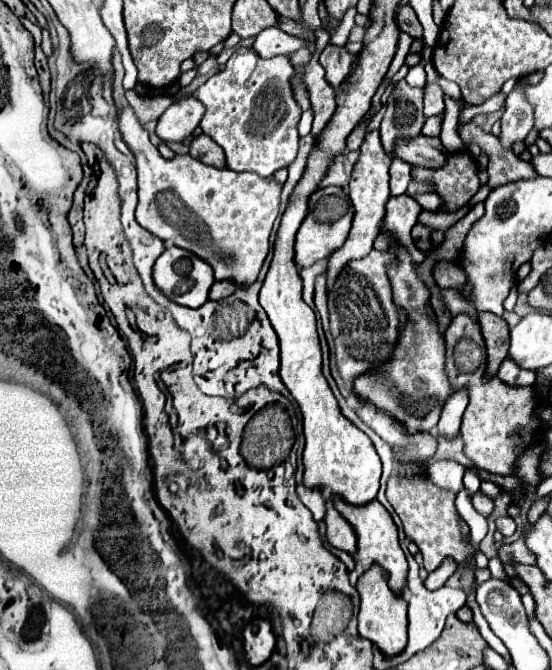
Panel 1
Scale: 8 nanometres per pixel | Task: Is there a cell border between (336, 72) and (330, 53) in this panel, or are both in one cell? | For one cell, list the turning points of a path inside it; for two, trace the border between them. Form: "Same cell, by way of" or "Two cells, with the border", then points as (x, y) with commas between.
Same cell, by way of (330, 64)

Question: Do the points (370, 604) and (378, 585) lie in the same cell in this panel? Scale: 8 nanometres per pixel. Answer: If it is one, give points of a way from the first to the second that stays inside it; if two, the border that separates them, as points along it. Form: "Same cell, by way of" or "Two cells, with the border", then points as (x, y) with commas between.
Same cell, by way of (372, 595)

